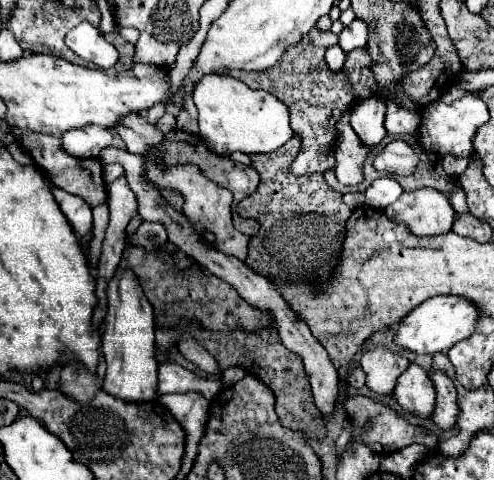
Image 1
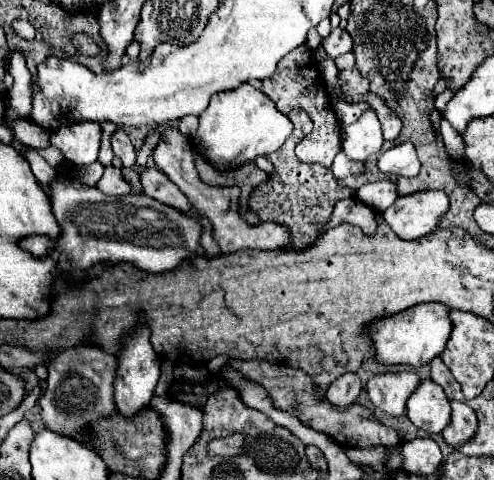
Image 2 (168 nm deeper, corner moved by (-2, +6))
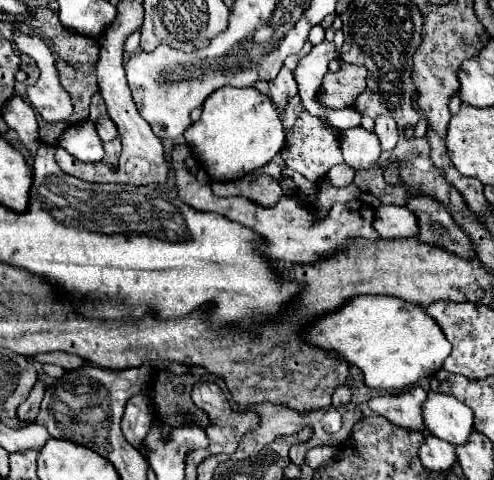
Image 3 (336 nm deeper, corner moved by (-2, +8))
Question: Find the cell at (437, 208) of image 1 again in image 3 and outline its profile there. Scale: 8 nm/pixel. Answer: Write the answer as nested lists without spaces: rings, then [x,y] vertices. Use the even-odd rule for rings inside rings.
[[[379,206],[373,226],[381,238],[409,238],[419,234],[417,214],[407,206]]]

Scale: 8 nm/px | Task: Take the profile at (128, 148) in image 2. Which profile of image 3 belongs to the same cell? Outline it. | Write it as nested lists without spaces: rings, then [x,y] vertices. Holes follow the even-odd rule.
[[[101,114],[101,118],[97,120],[95,126],[97,126],[97,134],[101,136],[103,142],[111,142],[113,138],[117,138],[117,128],[107,114]]]

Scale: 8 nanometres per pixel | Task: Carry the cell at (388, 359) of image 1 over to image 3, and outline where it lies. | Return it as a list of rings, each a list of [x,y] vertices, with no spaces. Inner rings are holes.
[[[415,386],[409,392],[401,392],[401,394],[373,396],[369,400],[369,406],[373,412],[377,412],[379,416],[385,416],[387,420],[391,420],[401,428],[421,430],[423,418],[419,416],[419,408],[425,398],[427,398],[427,392],[421,386]]]

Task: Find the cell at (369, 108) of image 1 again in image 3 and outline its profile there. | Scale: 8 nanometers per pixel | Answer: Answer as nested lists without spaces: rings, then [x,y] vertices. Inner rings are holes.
[[[355,126],[349,130],[341,132],[341,150],[345,162],[355,168],[371,168],[379,154],[381,154],[381,144],[375,132],[365,130],[363,126]]]

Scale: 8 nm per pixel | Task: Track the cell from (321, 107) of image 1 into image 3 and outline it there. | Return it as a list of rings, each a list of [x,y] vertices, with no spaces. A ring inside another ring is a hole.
[[[303,112],[303,116],[297,118],[295,126],[287,132],[285,136],[285,148],[283,148],[283,160],[289,168],[293,168],[295,172],[303,174],[309,182],[319,182],[327,170],[339,162],[343,162],[341,156],[341,148],[339,148],[339,138],[337,134],[317,116],[311,116],[309,112]]]

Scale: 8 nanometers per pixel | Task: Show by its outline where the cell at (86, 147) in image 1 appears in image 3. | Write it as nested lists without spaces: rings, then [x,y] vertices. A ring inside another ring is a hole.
[[[91,120],[71,124],[61,134],[57,144],[81,162],[99,162],[105,154],[103,142],[101,142],[99,134],[95,132],[95,122],[91,122]]]

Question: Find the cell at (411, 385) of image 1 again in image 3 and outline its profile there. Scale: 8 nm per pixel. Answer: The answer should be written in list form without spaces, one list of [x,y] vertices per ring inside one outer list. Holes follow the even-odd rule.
[[[429,392],[427,400],[423,402],[421,416],[425,422],[425,428],[449,442],[449,444],[463,444],[467,440],[467,432],[473,428],[473,412],[459,400],[455,400],[449,394],[441,392]]]

